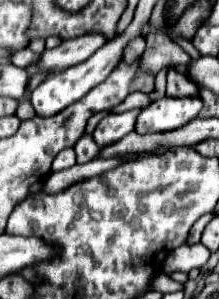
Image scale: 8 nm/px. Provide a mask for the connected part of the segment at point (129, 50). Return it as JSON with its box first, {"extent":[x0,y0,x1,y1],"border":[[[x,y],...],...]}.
{"extent":[123,37,146,63],"border":[[[137,37],[131,41],[124,50],[123,58],[127,63],[133,62],[137,57],[141,56],[146,48],[146,42],[143,37]]]}

